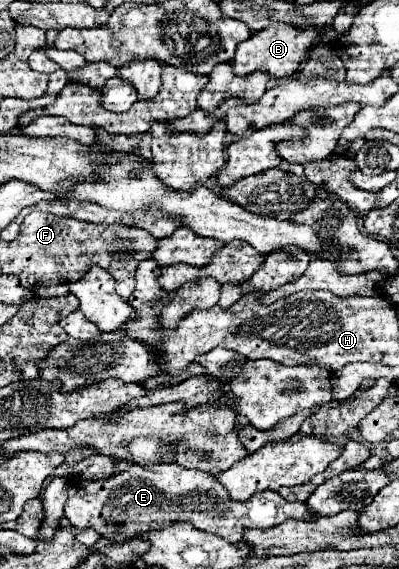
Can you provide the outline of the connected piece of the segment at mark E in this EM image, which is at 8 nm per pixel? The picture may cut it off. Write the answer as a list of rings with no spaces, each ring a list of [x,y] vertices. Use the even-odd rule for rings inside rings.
[[[131,465],[131,469],[119,473],[117,477],[101,479],[101,481],[85,481],[75,479],[71,475],[69,499],[65,503],[65,517],[73,527],[85,529],[93,527],[99,535],[121,543],[135,533],[143,533],[147,529],[157,529],[169,525],[173,521],[187,521],[199,531],[215,533],[231,543],[239,543],[243,529],[269,529],[273,525],[283,523],[291,517],[315,517],[305,503],[285,501],[275,491],[255,493],[255,497],[239,503],[229,501],[227,491],[221,485],[215,485],[213,475],[199,469],[185,469],[181,465]],[[193,493],[193,503],[183,503],[187,495]]]

